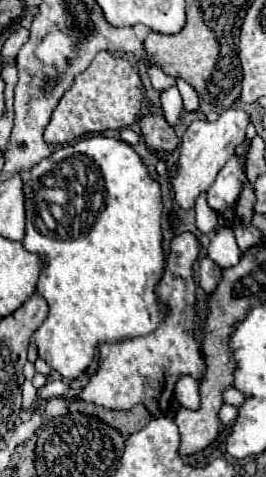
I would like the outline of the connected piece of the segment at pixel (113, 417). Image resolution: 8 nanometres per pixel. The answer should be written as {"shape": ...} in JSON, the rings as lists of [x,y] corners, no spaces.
{"shape":[[[138,404],[136,408],[132,408],[128,412],[112,412],[112,410],[106,410],[106,408],[92,406],[90,414],[100,418],[102,422],[106,422],[108,426],[116,428],[124,436],[142,430],[150,422],[150,414],[148,414],[148,410],[142,404]]]}

